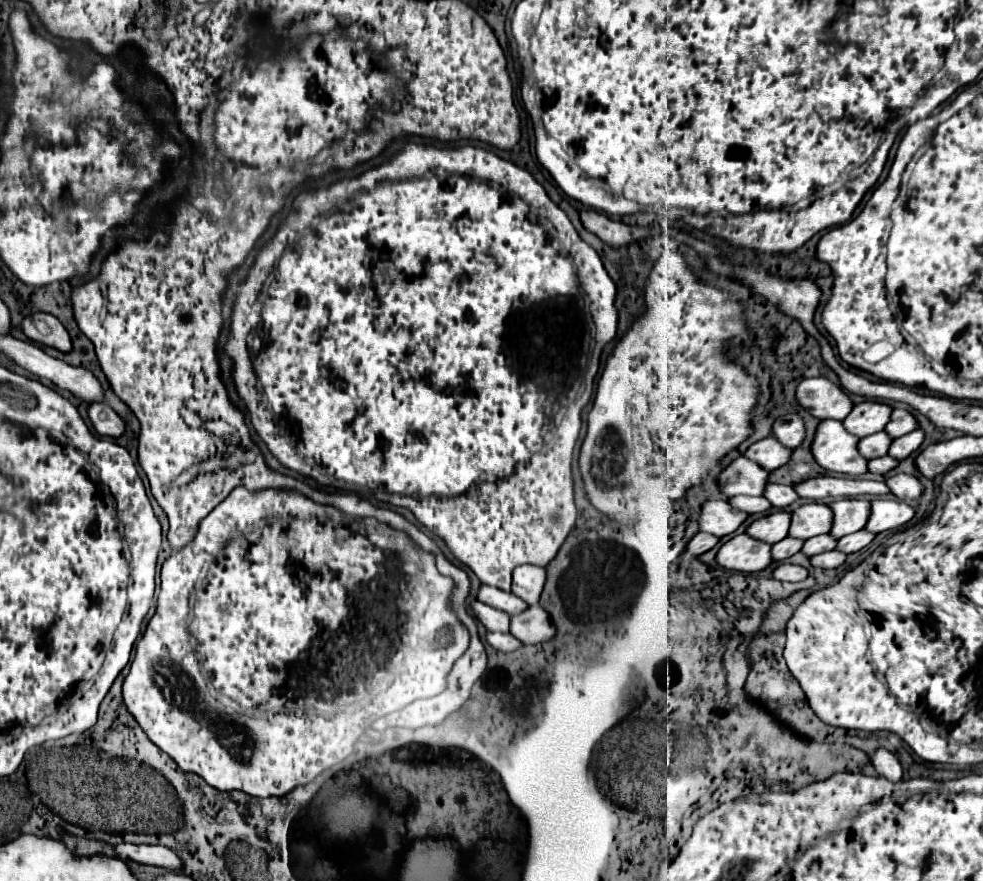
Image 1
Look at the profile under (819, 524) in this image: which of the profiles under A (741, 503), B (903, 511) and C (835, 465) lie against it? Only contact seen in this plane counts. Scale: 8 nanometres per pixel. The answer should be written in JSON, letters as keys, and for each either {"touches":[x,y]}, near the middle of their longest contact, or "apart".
{"A":"apart","B":"apart","C":"apart"}

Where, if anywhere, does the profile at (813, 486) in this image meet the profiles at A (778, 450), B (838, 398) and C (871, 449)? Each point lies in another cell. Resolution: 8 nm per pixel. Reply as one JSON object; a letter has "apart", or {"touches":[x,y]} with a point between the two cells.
{"A":"apart","B":"apart","C":"apart"}

